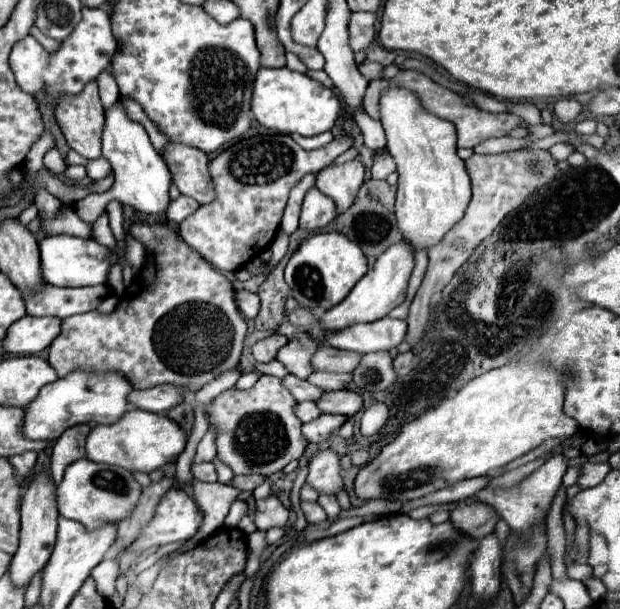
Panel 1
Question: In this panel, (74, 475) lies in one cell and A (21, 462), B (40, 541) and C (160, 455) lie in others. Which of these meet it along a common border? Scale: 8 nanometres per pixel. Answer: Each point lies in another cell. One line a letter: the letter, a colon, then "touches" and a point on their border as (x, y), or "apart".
A: apart
B: touches (56, 500)
C: touches (108, 464)

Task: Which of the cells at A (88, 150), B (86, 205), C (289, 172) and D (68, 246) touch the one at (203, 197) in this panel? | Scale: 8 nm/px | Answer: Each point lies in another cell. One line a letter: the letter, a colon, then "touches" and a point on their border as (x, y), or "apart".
A: apart
B: touches (168, 167)
C: touches (213, 183)
D: apart

